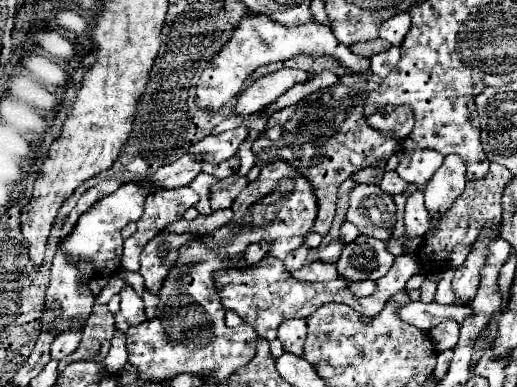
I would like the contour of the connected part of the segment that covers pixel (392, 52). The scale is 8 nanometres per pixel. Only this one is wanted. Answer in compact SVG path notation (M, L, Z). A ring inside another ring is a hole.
M390 47L388 51L376 53L376 55L372 55L372 73L386 77L398 65L398 61L400 61L400 49L398 47Z

